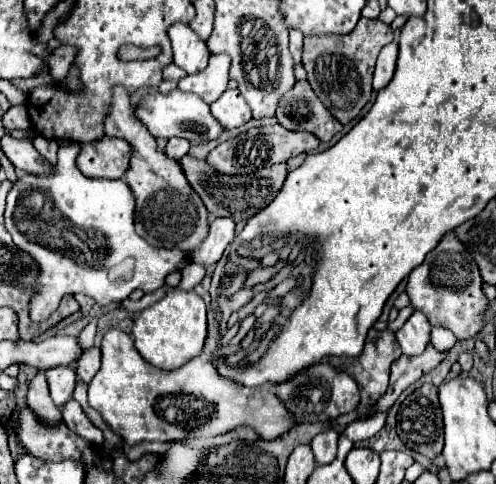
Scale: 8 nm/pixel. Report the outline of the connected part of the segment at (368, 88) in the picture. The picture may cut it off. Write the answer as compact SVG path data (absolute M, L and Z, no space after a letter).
M360 18L352 34L346 36L312 36L304 38L302 64L308 72L308 82L314 88L322 104L342 122L348 124L360 114L360 110L370 102L372 96L372 72L376 56L382 46L394 40L390 26L380 20Z

